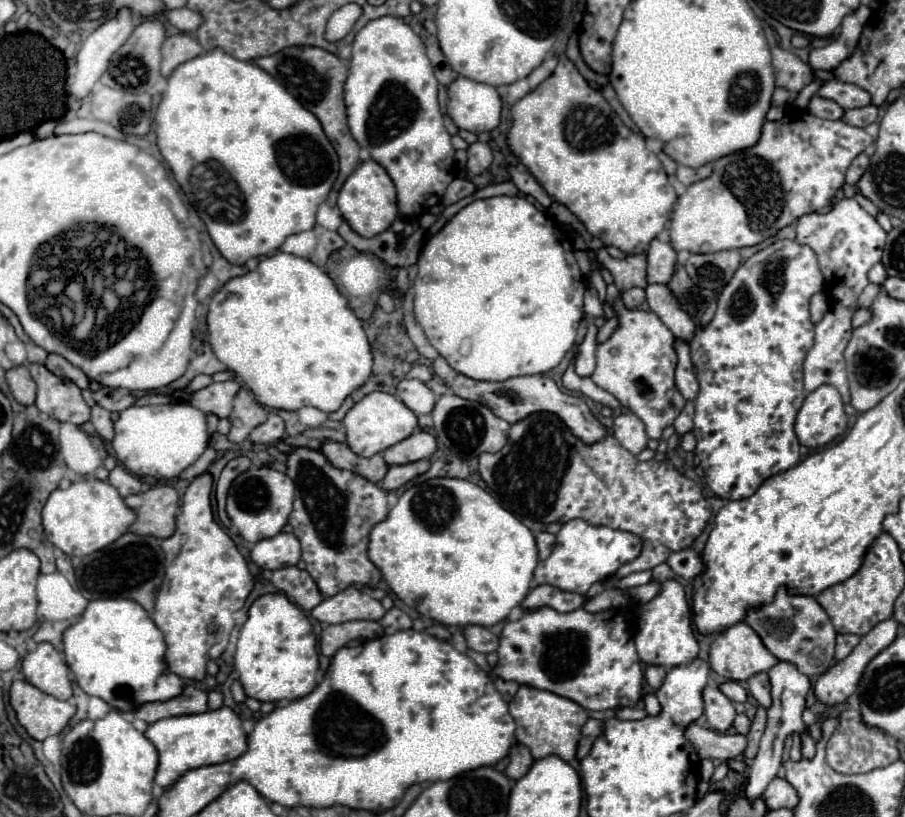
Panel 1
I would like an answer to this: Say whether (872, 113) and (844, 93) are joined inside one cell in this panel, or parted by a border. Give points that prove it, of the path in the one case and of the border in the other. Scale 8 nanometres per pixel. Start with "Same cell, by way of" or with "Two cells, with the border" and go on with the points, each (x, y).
Two cells, with the border (844, 110), (854, 108), (865, 108), (873, 105)

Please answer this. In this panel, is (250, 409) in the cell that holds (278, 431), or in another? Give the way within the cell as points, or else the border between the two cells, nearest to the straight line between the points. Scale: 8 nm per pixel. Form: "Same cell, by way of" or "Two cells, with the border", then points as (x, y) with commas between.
Two cells, with the border (248, 442), (250, 432), (252, 432), (252, 430), (254, 430), (256, 426), (263, 424), (263, 421), (267, 420), (270, 411)

